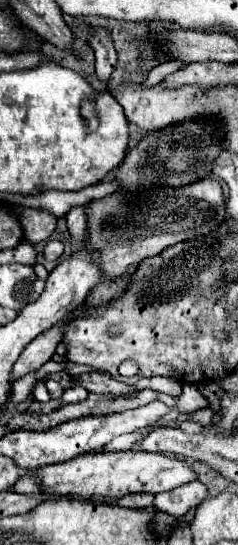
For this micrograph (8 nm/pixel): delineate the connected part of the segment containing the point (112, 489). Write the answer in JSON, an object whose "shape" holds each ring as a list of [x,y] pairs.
{"shape":[[[126,450],[126,452],[92,452],[92,454],[82,454],[70,462],[50,464],[38,470],[38,478],[42,482],[42,492],[50,496],[80,494],[84,498],[98,496],[98,498],[114,500],[130,492],[158,494],[158,492],[174,490],[182,484],[198,480],[198,474],[184,458],[176,458],[172,454],[168,456],[168,454]]]}

